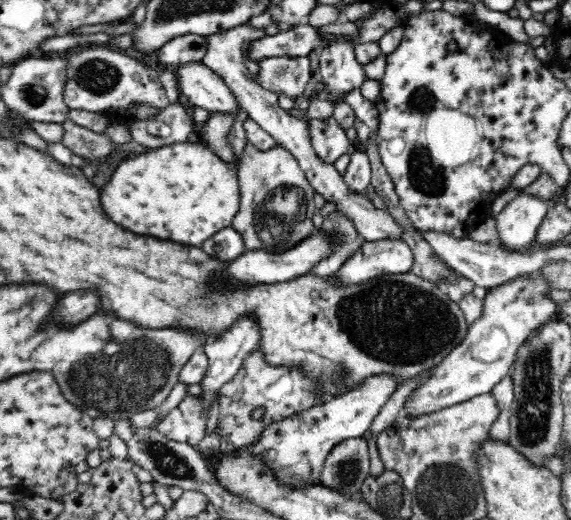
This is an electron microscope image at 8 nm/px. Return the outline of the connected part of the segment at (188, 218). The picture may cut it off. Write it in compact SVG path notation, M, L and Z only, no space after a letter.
M198 138L188 142L161 146L121 162L109 182L101 188L101 206L105 214L119 226L145 236L173 240L187 246L201 246L209 236L231 227L240 205L237 165L223 163Z

